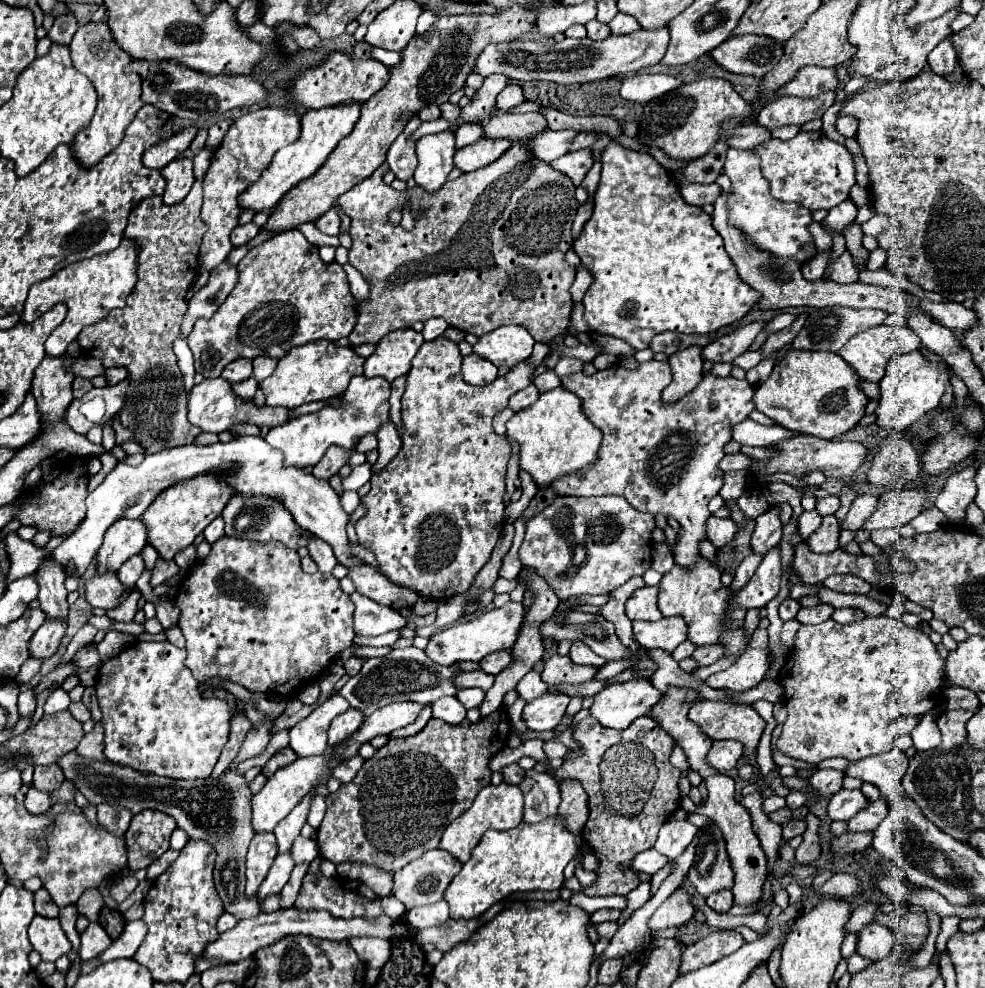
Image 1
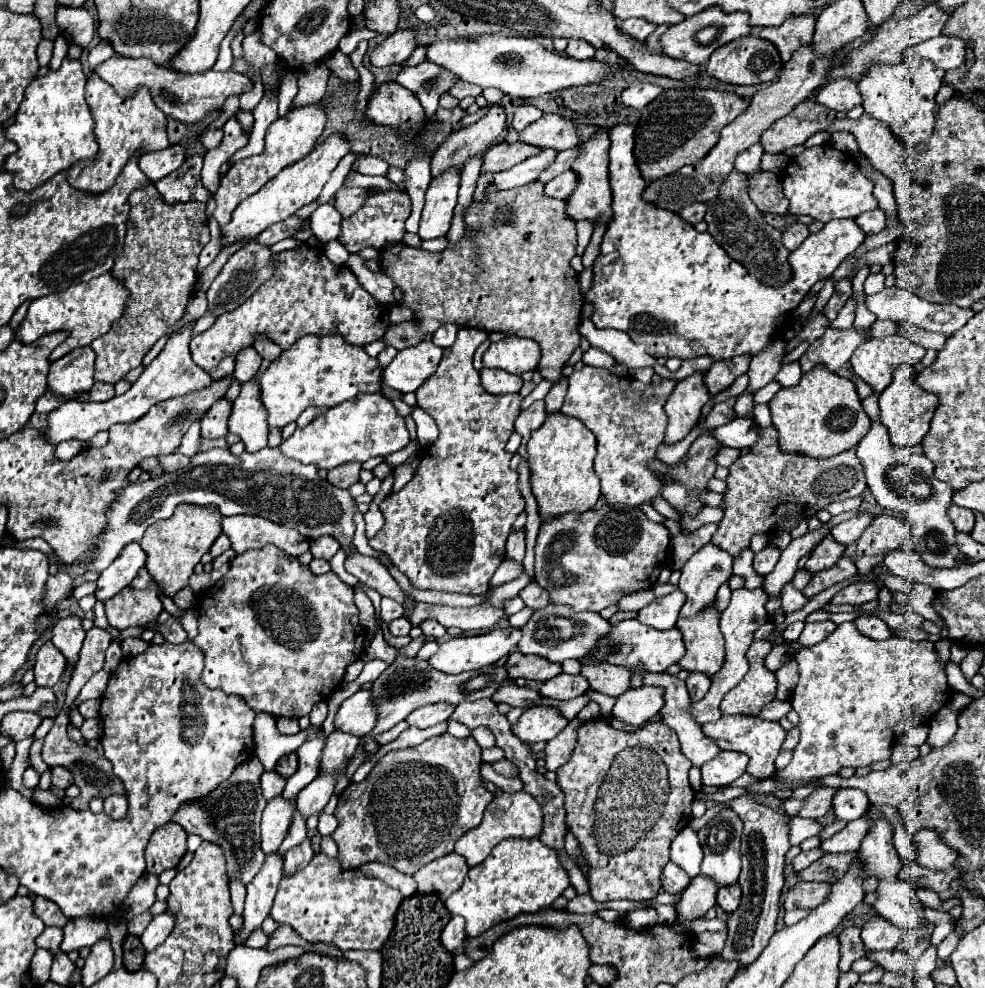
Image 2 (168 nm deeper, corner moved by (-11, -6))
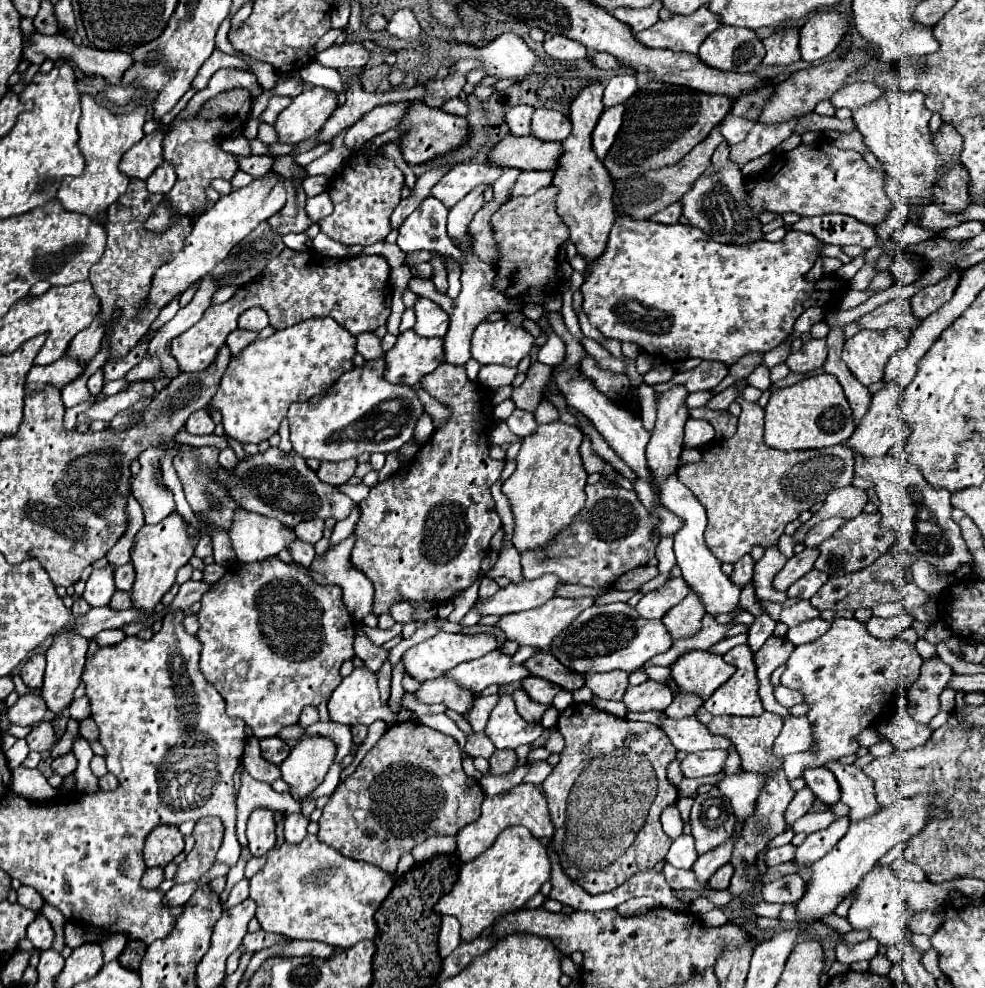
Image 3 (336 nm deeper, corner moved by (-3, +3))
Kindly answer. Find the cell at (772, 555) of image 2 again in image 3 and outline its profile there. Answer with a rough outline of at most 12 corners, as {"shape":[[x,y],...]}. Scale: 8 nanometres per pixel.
{"shape":[[744,555],[730,579],[736,585],[752,581],[754,559]]}

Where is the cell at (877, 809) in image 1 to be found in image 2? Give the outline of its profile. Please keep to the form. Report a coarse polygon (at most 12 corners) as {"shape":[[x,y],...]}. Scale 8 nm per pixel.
{"shape":[[868,818],[848,822],[844,830],[822,840],[824,854],[858,852]]}

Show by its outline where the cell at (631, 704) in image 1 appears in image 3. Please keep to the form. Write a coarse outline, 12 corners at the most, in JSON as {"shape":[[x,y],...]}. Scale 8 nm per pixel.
{"shape":[[648,679],[628,685],[622,703],[630,713],[666,709],[668,685]]}

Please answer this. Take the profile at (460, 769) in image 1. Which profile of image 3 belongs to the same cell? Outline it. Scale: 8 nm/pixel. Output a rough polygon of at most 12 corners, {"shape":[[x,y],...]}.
{"shape":[[394,723],[318,839],[394,873],[480,817],[454,737]]}

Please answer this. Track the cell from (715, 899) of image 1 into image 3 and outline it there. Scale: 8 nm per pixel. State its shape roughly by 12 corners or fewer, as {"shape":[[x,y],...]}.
{"shape":[[726,863],[710,877],[710,889],[728,889],[732,865]]}

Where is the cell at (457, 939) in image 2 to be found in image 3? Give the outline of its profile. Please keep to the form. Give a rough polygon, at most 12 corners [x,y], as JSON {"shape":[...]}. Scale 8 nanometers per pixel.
{"shape":[[444,915],[438,935],[440,955],[460,945],[460,923]]}

